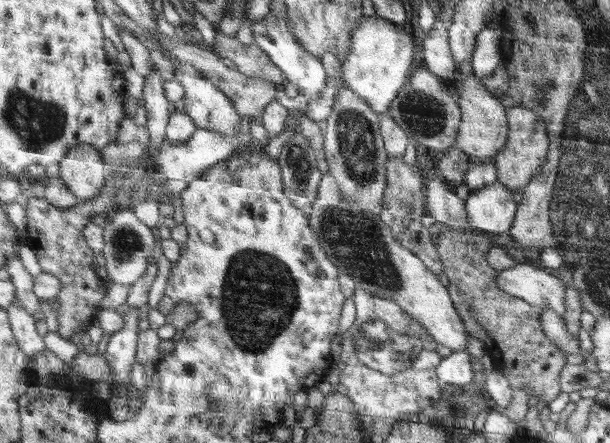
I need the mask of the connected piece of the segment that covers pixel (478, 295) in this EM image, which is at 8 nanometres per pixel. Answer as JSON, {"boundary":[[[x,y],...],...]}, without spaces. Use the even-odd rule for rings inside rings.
{"boundary":[[[436,221],[428,228],[432,235],[432,242],[439,254],[443,273],[449,279],[449,289],[451,297],[454,299],[455,307],[458,309],[459,317],[465,322],[467,334],[478,339],[485,348],[485,354],[490,355],[494,361],[495,369],[503,374],[510,383],[512,389],[512,402],[501,411],[513,422],[519,423],[527,413],[531,402],[534,400],[545,400],[547,405],[559,395],[560,391],[560,371],[567,364],[567,359],[563,352],[557,348],[549,337],[543,333],[541,326],[542,310],[539,306],[530,305],[522,298],[515,297],[498,287],[496,275],[498,270],[493,269],[486,260],[487,252],[493,247],[494,242],[481,235],[475,235],[472,231],[458,231],[451,229],[444,223]],[[525,388],[531,390],[531,395],[527,394]]]}

